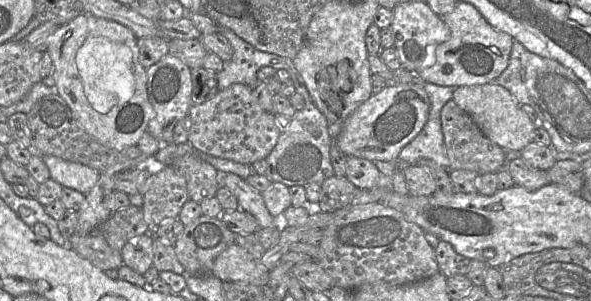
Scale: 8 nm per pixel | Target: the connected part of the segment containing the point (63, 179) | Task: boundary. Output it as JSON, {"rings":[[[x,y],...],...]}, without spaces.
{"rings":[[[40,155],[50,172],[50,179],[62,187],[87,195],[95,186],[100,173],[81,163],[67,161],[52,155]]]}

